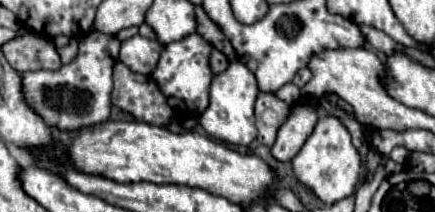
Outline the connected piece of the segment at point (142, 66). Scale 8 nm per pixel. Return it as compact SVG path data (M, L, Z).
M134 35L132 39L124 41L120 47L120 61L128 65L134 73L150 75L156 69L156 63L160 59L162 45L146 39L142 35Z

